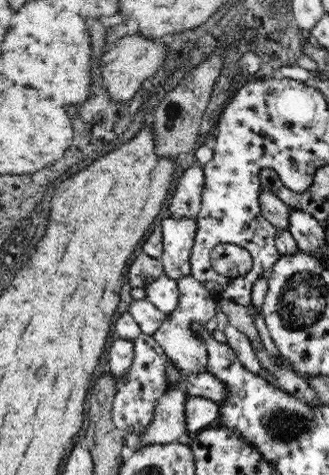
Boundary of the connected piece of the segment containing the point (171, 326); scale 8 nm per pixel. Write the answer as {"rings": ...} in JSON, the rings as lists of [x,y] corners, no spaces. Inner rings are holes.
{"rings":[[[188,275],[180,277],[177,281],[179,299],[176,309],[169,314],[166,320],[158,328],[156,333],[153,333],[154,339],[160,344],[162,350],[167,355],[169,360],[185,375],[190,373],[204,373],[206,372],[206,363],[208,363],[208,351],[206,343],[202,337],[196,336],[191,330],[191,324],[198,321],[204,324],[203,332],[212,333],[216,329],[216,310],[217,298],[208,291],[203,283],[200,283],[194,276]]]}

